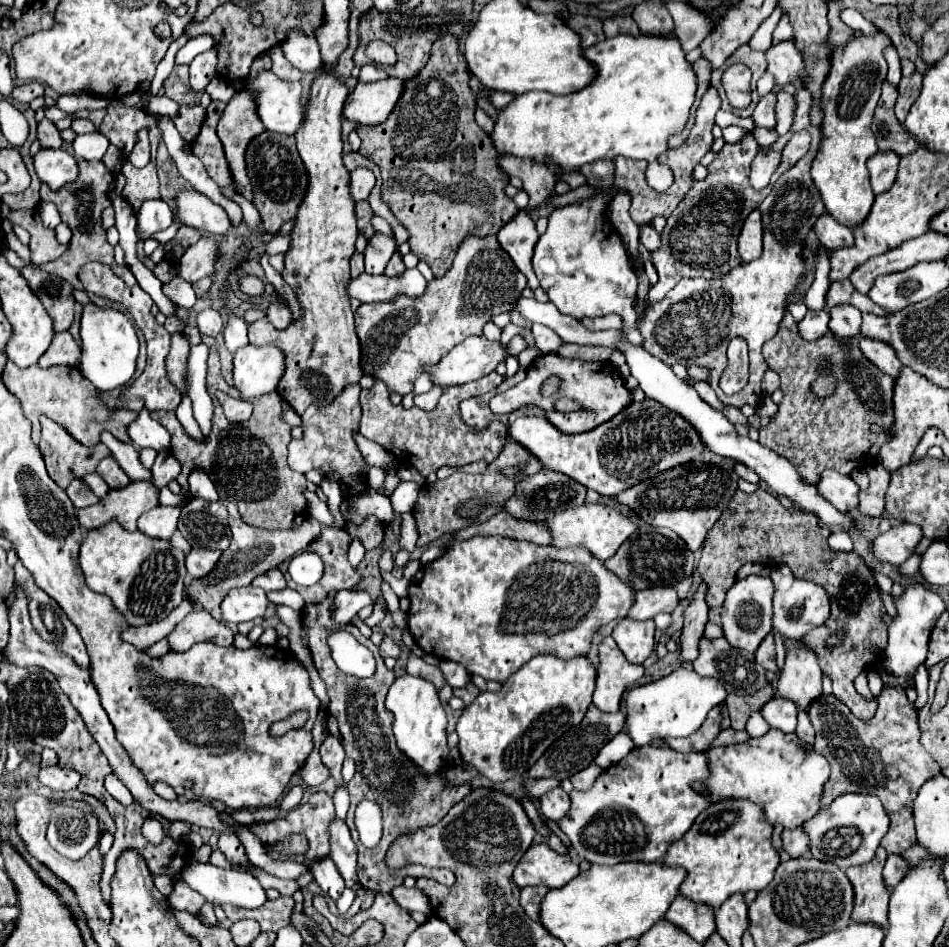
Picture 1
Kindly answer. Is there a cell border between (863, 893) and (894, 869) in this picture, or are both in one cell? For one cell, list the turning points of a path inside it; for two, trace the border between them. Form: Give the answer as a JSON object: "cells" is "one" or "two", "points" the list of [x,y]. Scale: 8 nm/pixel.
{"cells":"two","points":[[889,854],[886,864],[883,868],[882,875],[886,887],[888,888],[888,891],[891,892]]}

